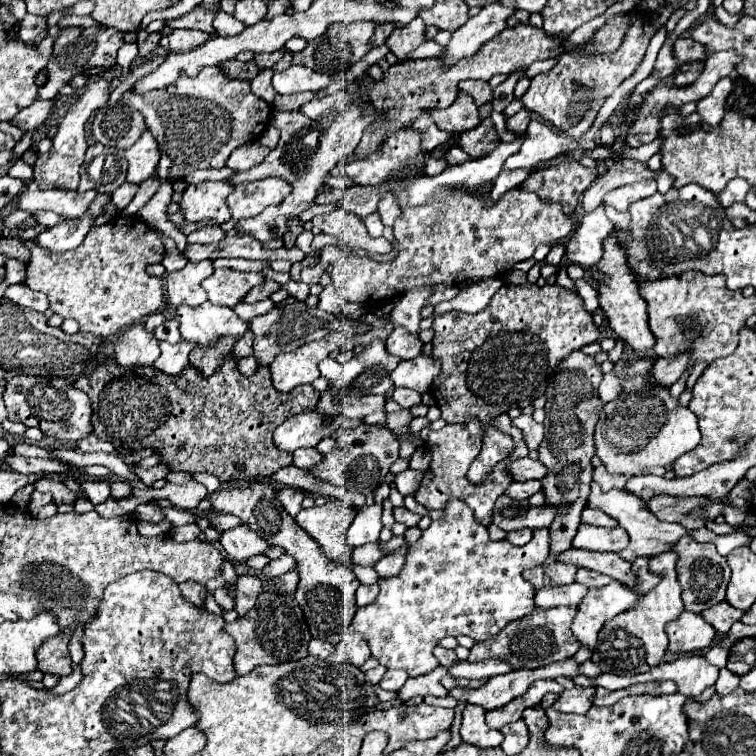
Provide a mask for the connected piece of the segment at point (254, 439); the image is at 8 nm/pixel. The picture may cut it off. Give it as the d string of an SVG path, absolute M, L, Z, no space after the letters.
M228 355L220 369L208 379L194 367L186 367L178 377L168 377L154 367L122 369L118 363L106 361L92 373L80 377L74 387L82 389L92 401L92 427L98 439L110 441L116 447L132 447L132 441L140 441L144 447L156 449L172 471L186 471L192 475L206 471L216 475L222 483L264 479L274 475L278 469L292 465L292 455L278 451L272 445L272 433L286 419L312 411L318 403L318 395L312 385L302 385L302 389L292 389L286 395L278 393L270 381L268 367L258 367L252 377L240 375L232 355Z

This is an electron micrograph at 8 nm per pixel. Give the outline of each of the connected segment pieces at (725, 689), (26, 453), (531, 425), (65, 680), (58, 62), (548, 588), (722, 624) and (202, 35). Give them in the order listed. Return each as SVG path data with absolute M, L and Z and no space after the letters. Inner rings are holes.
M720 669L720 677L718 677L718 681L716 681L714 687L716 687L718 695L726 695L726 693L732 693L738 687L738 683L740 683L738 675L734 675L728 669Z
M22 443L22 445L14 445L12 447L12 453L23 457L35 457L35 458L47 458L47 459L58 459L49 454L48 451L37 447L36 445L30 445L30 443Z
M520 415L520 417L512 419L512 423L524 431L526 445L530 449L538 449L538 445L542 443L542 437L544 437L544 425L534 423L532 415Z
M72 664L72 673L68 676L61 677L59 683L55 687L47 689L47 691L50 691L50 693L54 693L55 695L61 695L62 693L66 693L75 688L83 677L81 668L78 666L79 665Z
M74 27L74 29L62 31L60 37L56 39L56 43L54 43L52 57L46 65L48 83L38 89L40 99L56 97L60 87L68 85L76 73L86 73L88 69L94 69L94 67L112 67L116 63L116 53L122 45L124 45L124 33L120 33L116 29L96 29L96 27L82 29L82 27Z
M546 581L546 585L536 593L536 607L550 609L560 605L578 605L586 591L588 587L578 581L570 585L550 585L550 581Z
M720 601L718 605L702 611L700 615L702 615L718 633L728 633L730 627L732 627L736 621L740 621L740 617L744 615L744 611L734 609L728 601Z
M174 29L170 35L162 35L160 47L166 51L190 51L208 41L208 33L200 29Z

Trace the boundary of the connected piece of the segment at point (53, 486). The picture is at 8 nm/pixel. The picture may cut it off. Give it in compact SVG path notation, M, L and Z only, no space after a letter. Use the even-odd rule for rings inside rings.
M42 479L36 483L36 489L38 491L48 491L52 493L52 501L54 505L64 505L64 503L74 503L76 501L76 495L60 481L50 481L50 479Z

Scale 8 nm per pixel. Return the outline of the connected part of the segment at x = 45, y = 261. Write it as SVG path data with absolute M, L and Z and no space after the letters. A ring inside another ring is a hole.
M136 215L118 217L100 227L92 227L78 249L62 255L50 255L44 249L38 251L38 245L32 241L24 245L32 253L26 269L26 285L46 293L50 309L64 319L76 319L80 331L108 339L144 321L162 305L164 279L150 277L144 271L146 265L158 263L164 257L160 231L150 229L144 221L136 219Z

